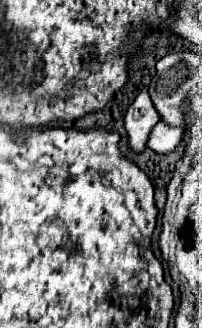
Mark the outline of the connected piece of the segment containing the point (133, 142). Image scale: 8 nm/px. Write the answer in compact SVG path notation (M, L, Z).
M140 90L136 100L128 106L124 114L124 128L126 128L126 138L128 138L128 148L134 150L136 154L146 148L146 140L154 124L160 122L158 112L150 100L148 90Z

